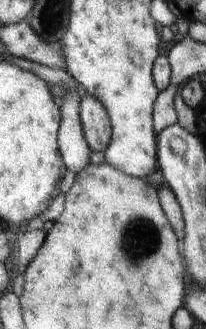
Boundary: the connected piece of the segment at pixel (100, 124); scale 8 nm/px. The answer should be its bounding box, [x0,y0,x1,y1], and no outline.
[79,97,111,152]

